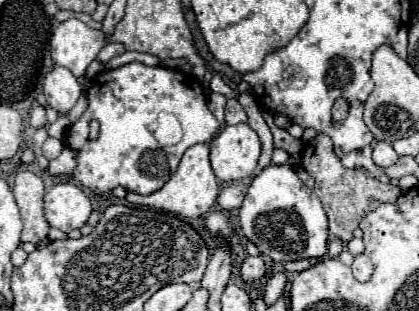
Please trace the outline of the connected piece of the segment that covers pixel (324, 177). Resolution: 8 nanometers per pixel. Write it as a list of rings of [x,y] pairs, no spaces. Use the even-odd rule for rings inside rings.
[[[319,134],[305,144],[301,162],[303,162],[303,168],[315,180],[315,194],[321,200],[325,214],[329,218],[329,232],[333,236],[341,238],[343,242],[349,242],[353,238],[353,230],[357,228],[359,220],[367,212],[375,210],[383,202],[395,202],[403,194],[403,190],[399,190],[399,186],[383,184],[377,178],[365,176],[361,170],[345,168],[341,164],[341,160],[337,158],[337,154],[333,152],[333,142],[331,142],[331,138],[327,138],[327,134]]]

